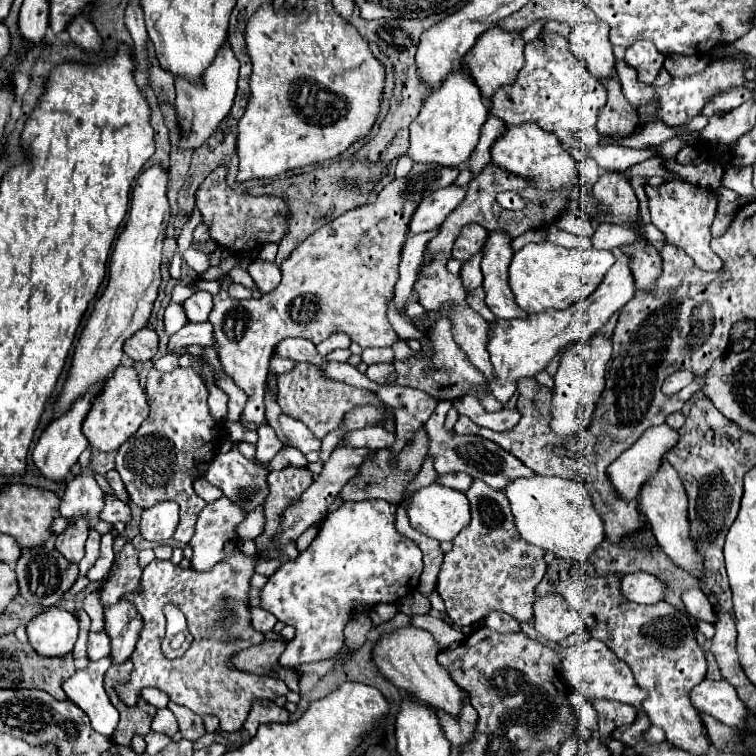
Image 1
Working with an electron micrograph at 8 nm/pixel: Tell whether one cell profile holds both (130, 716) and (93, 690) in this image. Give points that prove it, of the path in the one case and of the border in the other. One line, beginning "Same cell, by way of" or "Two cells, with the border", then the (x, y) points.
Two cells, with the border (110, 669), (106, 672), (104, 678), (104, 688), (112, 705), (120, 713), (120, 721), (112, 738)

